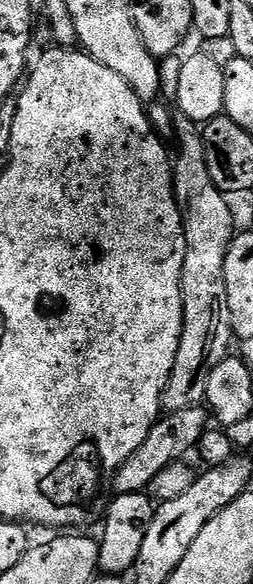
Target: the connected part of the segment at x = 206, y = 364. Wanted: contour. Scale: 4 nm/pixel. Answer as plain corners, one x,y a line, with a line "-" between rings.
178,115
175,120
175,140
181,143
181,149
175,152
172,161
173,193
185,231
185,257
181,275
183,330
179,338
179,352
175,354
175,366
160,400
160,407
166,413
200,405
205,398
207,378
223,359
223,352
220,352
221,323
224,325
227,320
223,262
235,235
233,212
225,201
228,200
226,193
218,190
215,182
211,182
211,174
207,170
202,129
186,116

